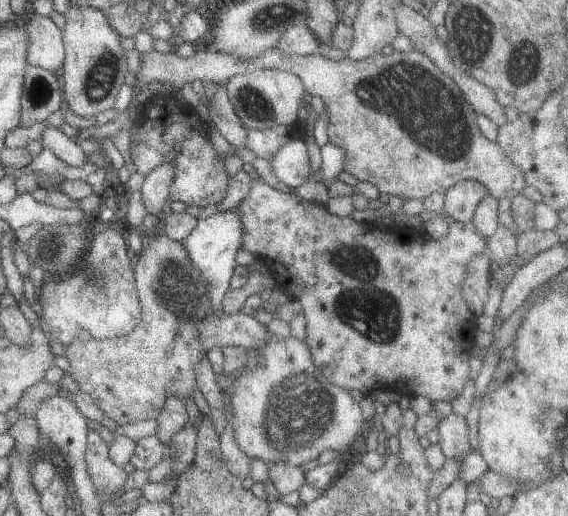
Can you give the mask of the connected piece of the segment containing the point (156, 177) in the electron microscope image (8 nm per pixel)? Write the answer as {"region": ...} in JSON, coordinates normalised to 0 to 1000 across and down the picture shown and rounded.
{"region":[[[296,314],[273,322],[257,341],[241,374],[248,376],[248,395],[261,417],[283,417],[296,391],[296,368],[305,347],[305,326]]]}

